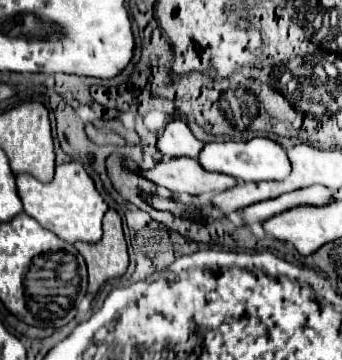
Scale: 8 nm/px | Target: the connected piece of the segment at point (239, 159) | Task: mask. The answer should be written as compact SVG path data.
M254 137L250 141L224 141L224 143L204 143L198 163L206 171L216 171L242 181L272 181L284 179L288 175L286 151L272 139Z

